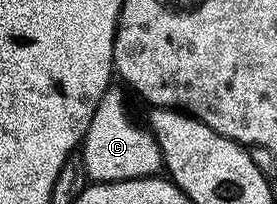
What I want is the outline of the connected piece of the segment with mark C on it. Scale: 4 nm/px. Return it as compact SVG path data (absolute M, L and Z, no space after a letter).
M110 86L97 103L89 129L83 137L79 155L85 160L85 169L90 181L138 180L144 176L155 176L162 171L161 151L152 132L144 127L136 128L125 113L124 87Z

